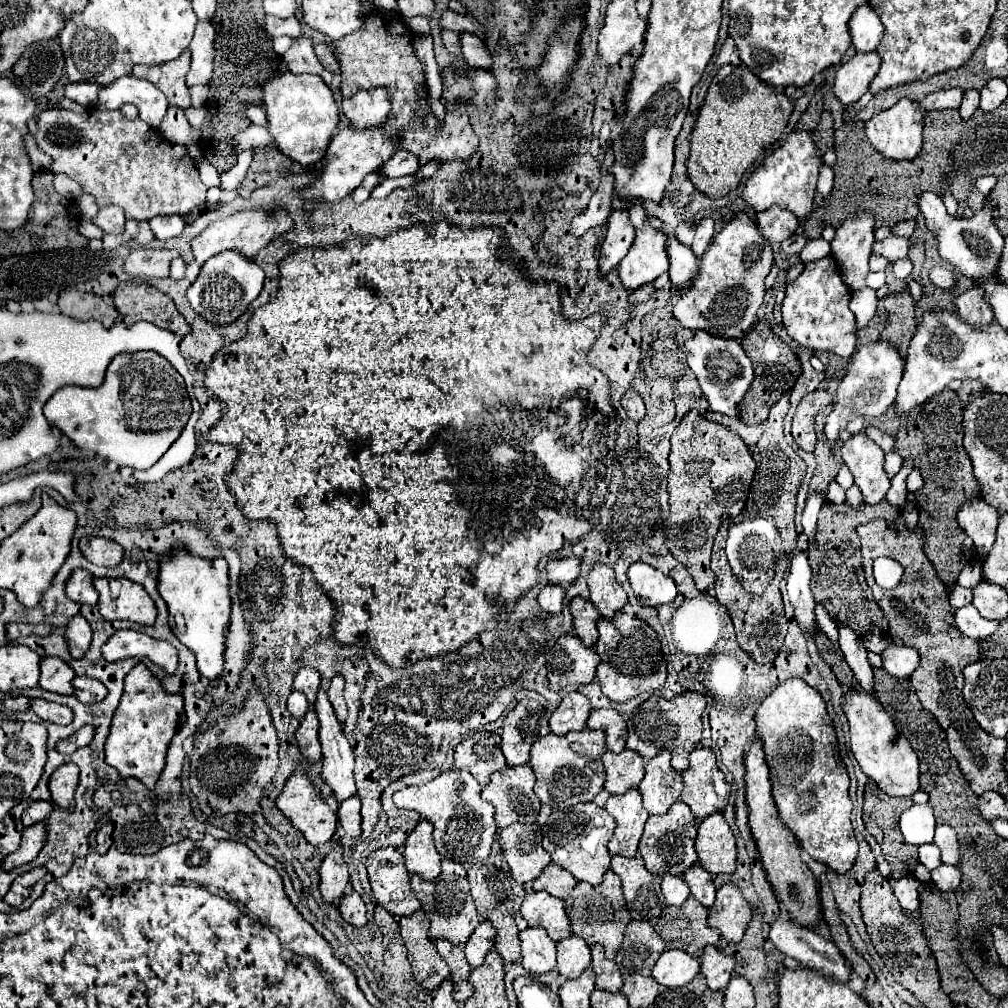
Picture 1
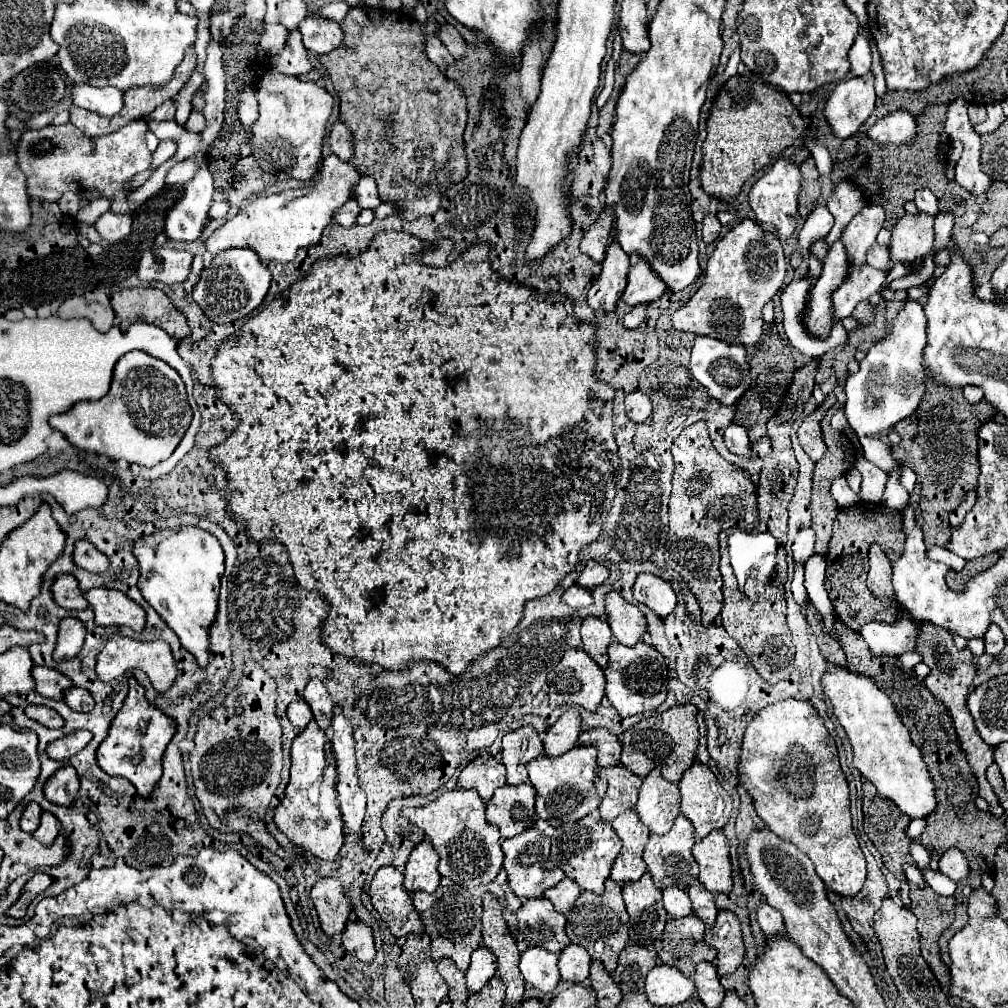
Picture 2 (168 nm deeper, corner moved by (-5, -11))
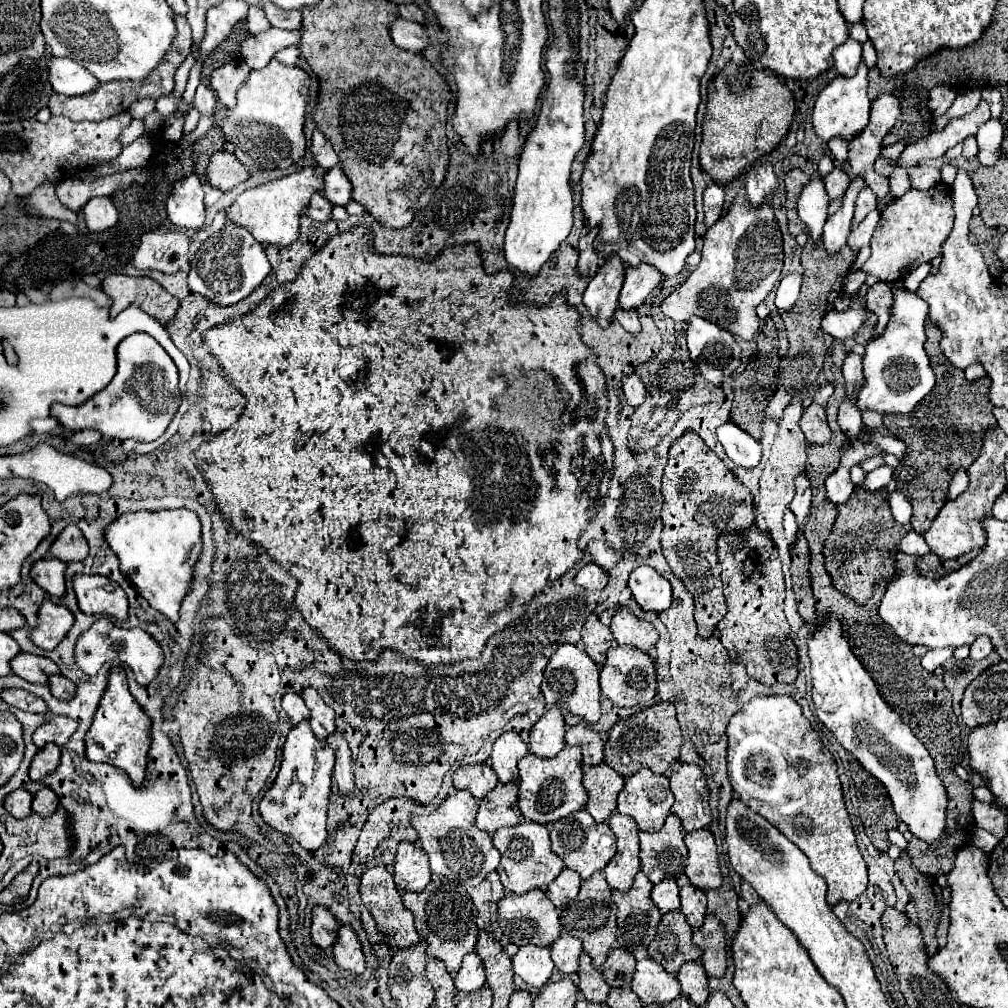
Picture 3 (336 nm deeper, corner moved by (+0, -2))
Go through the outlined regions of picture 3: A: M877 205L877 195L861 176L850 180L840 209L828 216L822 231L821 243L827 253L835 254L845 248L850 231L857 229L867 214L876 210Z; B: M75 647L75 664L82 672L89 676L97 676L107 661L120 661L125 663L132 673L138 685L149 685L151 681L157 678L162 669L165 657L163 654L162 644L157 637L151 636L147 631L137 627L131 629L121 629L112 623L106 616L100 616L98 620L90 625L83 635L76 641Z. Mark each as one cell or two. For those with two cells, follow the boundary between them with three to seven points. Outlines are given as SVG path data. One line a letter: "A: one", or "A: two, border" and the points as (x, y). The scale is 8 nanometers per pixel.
A: two, border (867, 188), (863, 188), (856, 195), (853, 215), (850, 221), (851, 229)
B: one

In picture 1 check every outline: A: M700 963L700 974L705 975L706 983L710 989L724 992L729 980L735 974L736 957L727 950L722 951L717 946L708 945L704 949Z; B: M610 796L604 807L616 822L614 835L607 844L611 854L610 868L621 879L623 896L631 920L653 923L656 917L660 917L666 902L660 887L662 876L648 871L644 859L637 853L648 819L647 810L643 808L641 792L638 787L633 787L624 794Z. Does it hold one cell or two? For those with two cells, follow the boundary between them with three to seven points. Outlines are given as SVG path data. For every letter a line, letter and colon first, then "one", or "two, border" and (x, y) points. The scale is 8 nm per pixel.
A: one
B: two, border (636, 852), (630, 857), (620, 854), (613, 854), (611, 856)

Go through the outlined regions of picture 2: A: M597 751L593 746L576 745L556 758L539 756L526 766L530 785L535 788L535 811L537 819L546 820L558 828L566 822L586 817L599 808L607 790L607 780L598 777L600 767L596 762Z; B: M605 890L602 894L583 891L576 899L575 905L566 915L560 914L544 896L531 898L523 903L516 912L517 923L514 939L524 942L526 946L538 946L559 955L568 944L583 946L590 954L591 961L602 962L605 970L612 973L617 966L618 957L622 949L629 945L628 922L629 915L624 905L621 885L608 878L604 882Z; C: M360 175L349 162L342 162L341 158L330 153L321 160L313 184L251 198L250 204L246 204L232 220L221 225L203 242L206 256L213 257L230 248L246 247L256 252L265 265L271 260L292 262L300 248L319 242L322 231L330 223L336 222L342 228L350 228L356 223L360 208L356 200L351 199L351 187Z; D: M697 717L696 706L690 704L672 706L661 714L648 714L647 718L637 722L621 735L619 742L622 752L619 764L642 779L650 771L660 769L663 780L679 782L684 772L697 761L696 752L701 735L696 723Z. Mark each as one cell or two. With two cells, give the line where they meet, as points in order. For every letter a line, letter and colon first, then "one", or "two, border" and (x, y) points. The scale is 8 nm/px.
A: one
B: two, border (565, 915), (566, 934), (571, 942)
C: two, border (351, 199), (345, 202), (333, 214), (333, 221)
D: one

